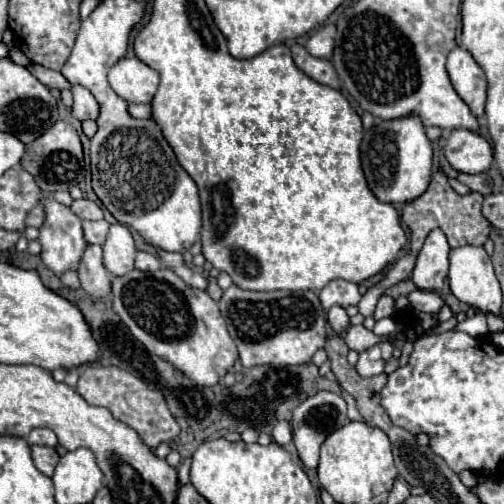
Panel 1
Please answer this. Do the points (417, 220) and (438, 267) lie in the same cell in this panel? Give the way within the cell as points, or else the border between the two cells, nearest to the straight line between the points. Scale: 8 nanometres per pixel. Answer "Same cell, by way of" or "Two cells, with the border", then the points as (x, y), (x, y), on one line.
Two cells, with the border (411, 279), (418, 254), (428, 234), (434, 228), (441, 228), (444, 231), (451, 248)

